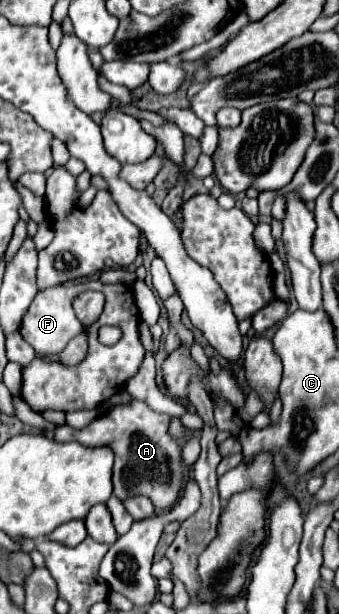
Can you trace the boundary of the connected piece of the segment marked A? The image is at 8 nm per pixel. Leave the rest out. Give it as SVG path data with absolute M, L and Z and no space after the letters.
M132 398L126 404L118 404L106 414L96 416L86 428L76 430L70 426L58 426L54 430L56 442L80 440L84 446L110 446L116 454L114 462L114 494L124 502L130 496L146 496L152 500L158 512L168 512L180 498L180 492L186 484L182 448L190 438L200 438L202 430L184 428L184 436L176 438L168 432L170 424L168 414L154 412L144 400Z

